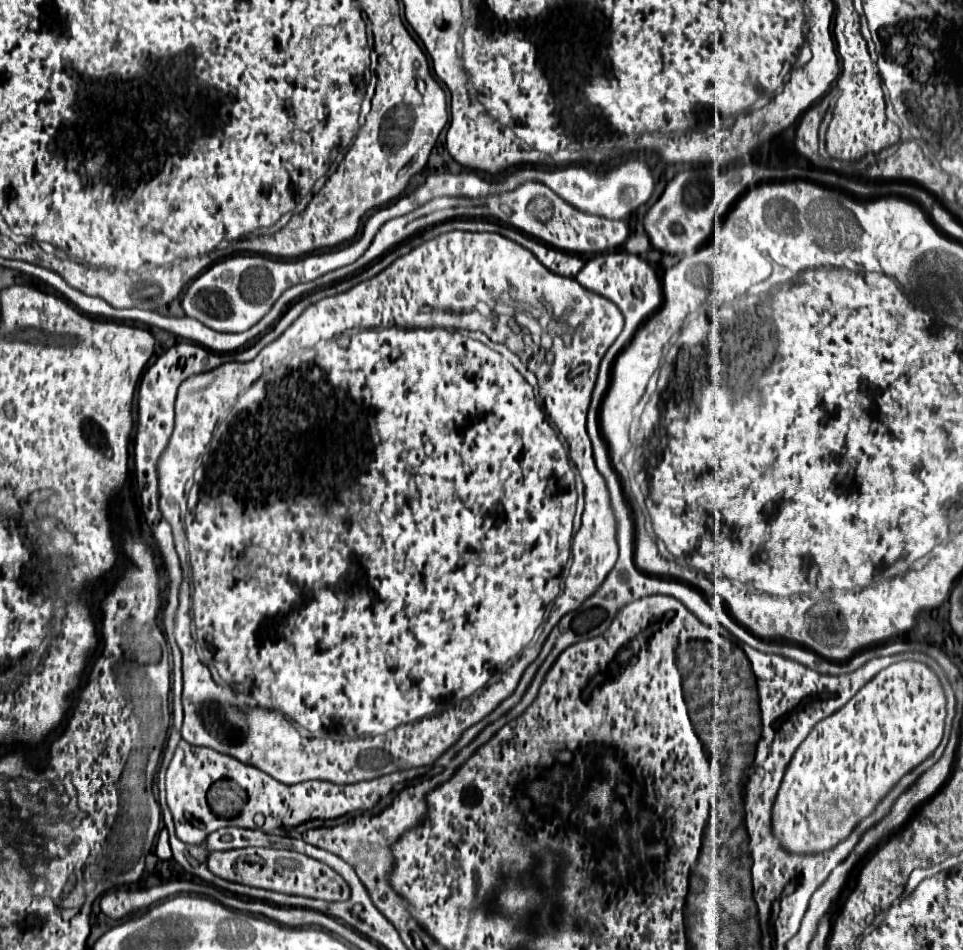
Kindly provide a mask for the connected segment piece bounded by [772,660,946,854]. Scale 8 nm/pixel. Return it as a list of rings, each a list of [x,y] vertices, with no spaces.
[[[904,660],[878,672],[846,706],[820,720],[794,752],[772,808],[772,828],[780,848],[790,854],[818,854],[846,840],[902,776],[934,754],[944,736],[944,718],[944,688],[926,664]]]

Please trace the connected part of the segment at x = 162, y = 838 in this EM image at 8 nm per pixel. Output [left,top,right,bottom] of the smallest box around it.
[155,828,172,860]

